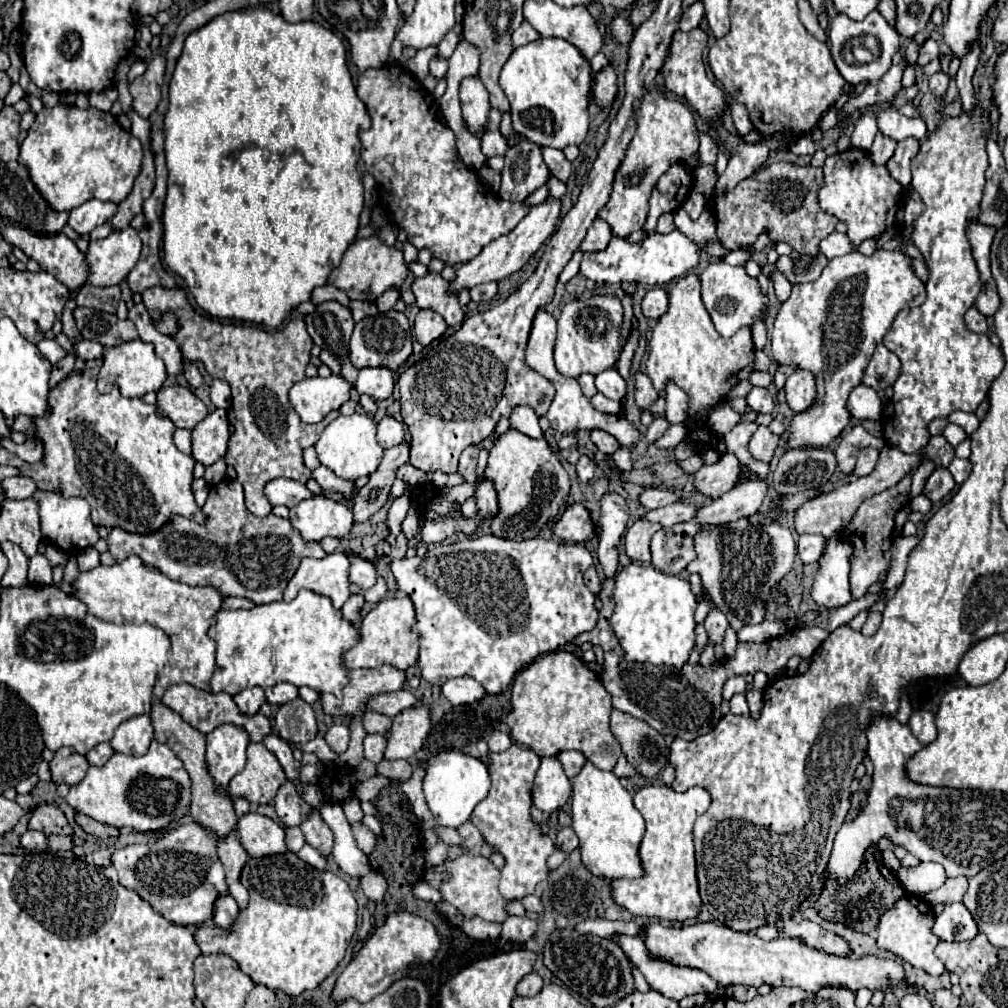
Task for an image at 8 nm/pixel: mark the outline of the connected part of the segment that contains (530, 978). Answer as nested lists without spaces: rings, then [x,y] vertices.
[[[531,972],[527,974],[519,984],[517,984],[517,996],[525,996],[525,998],[531,998],[535,994],[539,994],[543,988],[543,980],[537,972]]]

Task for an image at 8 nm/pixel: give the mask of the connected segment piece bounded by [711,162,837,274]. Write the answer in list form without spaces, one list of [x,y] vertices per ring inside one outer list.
[[[789,162],[769,164],[739,182],[733,190],[719,194],[711,208],[717,220],[717,238],[727,250],[739,250],[755,244],[757,236],[767,232],[773,244],[785,242],[799,256],[793,258],[795,272],[803,274],[819,256],[819,242],[835,232],[837,218],[819,206],[819,190],[823,188],[823,170],[813,166],[797,166]]]

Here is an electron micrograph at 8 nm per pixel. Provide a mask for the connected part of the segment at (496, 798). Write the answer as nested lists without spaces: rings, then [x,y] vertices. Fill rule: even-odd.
[[[511,744],[503,752],[489,752],[487,768],[491,776],[491,790],[471,814],[471,824],[477,826],[485,844],[505,858],[505,868],[501,870],[499,880],[499,892],[505,900],[521,900],[527,894],[535,894],[537,884],[549,874],[547,858],[555,850],[553,840],[543,834],[539,824],[531,818],[531,788],[539,762],[541,758],[535,752],[517,744]]]

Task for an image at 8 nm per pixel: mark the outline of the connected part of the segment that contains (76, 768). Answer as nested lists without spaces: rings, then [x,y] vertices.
[[[59,748],[55,752],[55,758],[49,762],[49,770],[51,770],[51,780],[55,784],[75,786],[87,774],[89,764],[87,764],[85,756],[73,754],[71,748]]]

